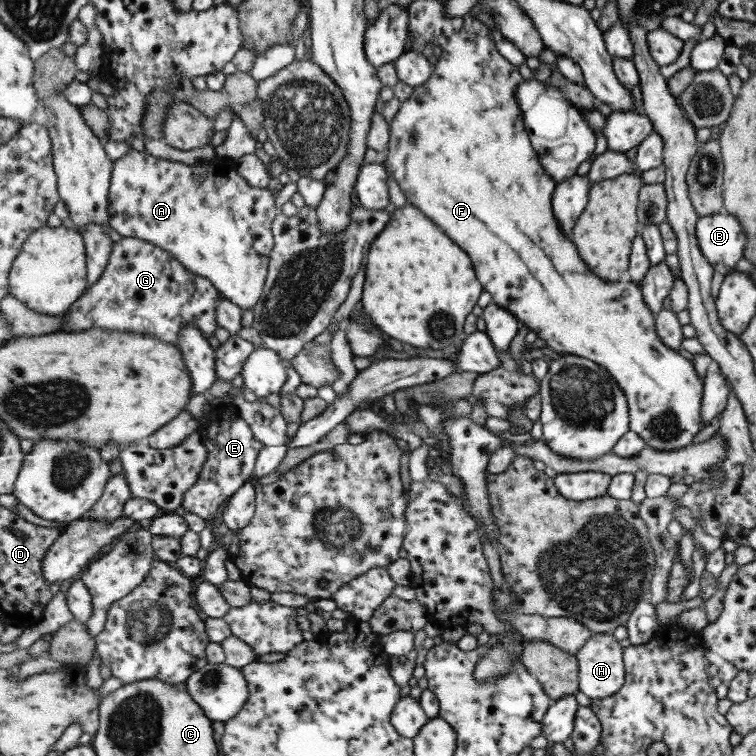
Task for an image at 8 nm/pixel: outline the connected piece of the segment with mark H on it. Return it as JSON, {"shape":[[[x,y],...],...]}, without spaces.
{"shape":[[[596,633],[576,654],[579,661],[580,691],[588,698],[601,700],[617,695],[626,683],[626,663],[624,647],[619,644],[614,633]]]}

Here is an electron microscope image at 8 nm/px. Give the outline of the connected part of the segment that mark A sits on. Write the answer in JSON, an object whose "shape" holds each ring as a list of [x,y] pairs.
{"shape":[[[130,149],[126,155],[123,155],[121,159],[117,159],[117,161],[114,162],[114,174],[111,179],[110,188],[111,226],[123,237],[145,239],[171,252],[190,272],[211,280],[225,298],[241,306],[244,310],[248,310],[249,308],[254,308],[259,303],[266,289],[266,281],[270,268],[270,256],[274,251],[276,243],[274,237],[274,220],[279,210],[275,208],[275,194],[273,194],[273,191],[271,192],[271,190],[265,188],[255,187],[246,177],[239,174],[237,170],[233,170],[233,174],[237,174],[237,178],[227,176],[227,172],[221,170],[221,164],[219,164],[219,162],[204,161],[199,165],[189,165],[185,164],[185,162],[157,158],[157,156],[153,156],[153,154],[149,154],[149,152],[145,150],[139,152],[139,150]]]}

